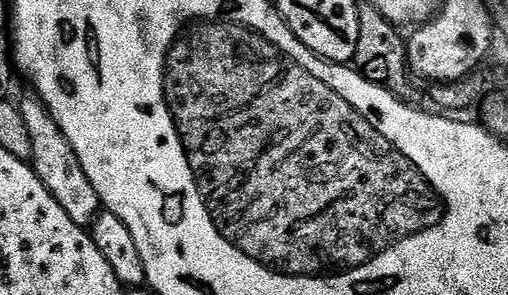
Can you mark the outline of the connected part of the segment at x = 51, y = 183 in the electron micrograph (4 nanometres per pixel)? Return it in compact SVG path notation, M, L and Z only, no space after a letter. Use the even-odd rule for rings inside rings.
M38 97L19 100L18 106L22 113L22 121L26 121L26 129L30 132L30 149L32 150L31 164L36 170L36 176L50 189L50 197L66 209L70 221L74 225L88 229L102 210L102 204L98 197L98 189L90 185L90 177L86 177L86 169L82 169L82 161L74 153L70 141L66 141L66 133L58 129L58 121L52 119L48 107Z

